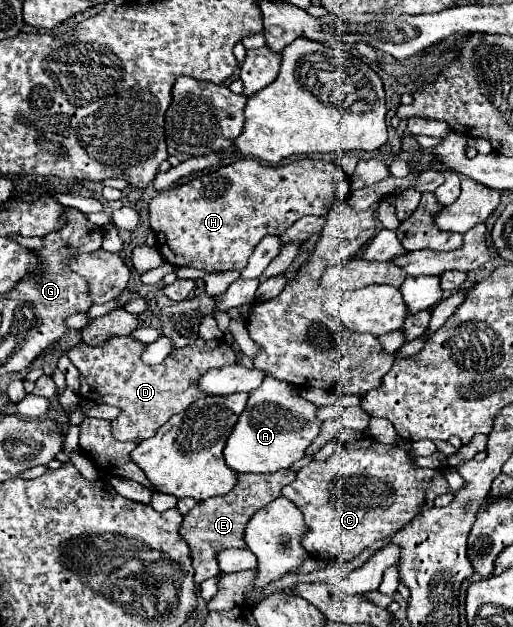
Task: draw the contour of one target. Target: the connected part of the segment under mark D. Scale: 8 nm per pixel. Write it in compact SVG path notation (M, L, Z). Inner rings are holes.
M111 337L99 347L79 343L67 351L67 357L81 371L81 397L87 401L107 403L121 409L121 415L111 421L111 433L119 441L149 439L173 415L185 411L193 401L203 398L197 383L211 367L231 365L231 349L223 339L197 339L183 351L173 351L159 365L141 363L145 343L133 337Z

